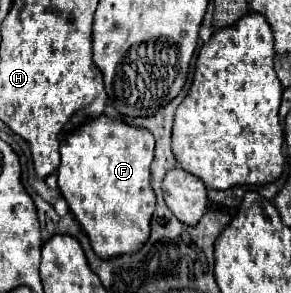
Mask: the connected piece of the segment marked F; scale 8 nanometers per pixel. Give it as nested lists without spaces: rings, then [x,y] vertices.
[[[100,115],[74,129],[60,147],[62,163],[58,167],[58,189],[66,199],[72,215],[80,221],[90,237],[92,249],[104,259],[132,253],[144,245],[150,235],[150,217],[154,213],[156,197],[150,187],[150,163],[154,159],[154,135],[142,127],[126,125],[120,119]]]

